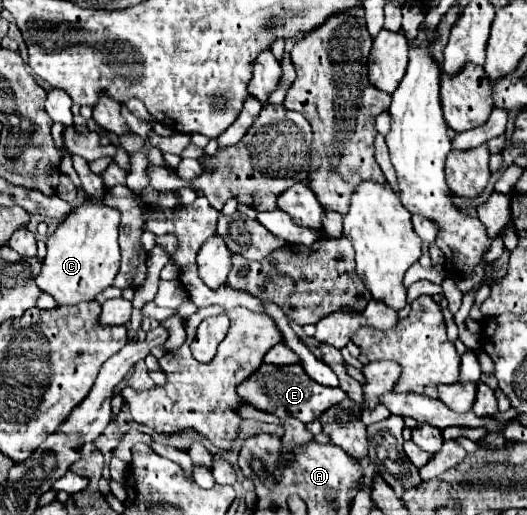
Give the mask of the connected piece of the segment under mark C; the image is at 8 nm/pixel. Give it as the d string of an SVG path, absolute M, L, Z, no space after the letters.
M83 201L47 239L47 257L43 259L41 273L35 277L37 287L43 293L49 293L57 305L77 305L81 301L93 301L103 289L113 285L113 279L119 271L119 211L107 205L95 205L91 201Z

